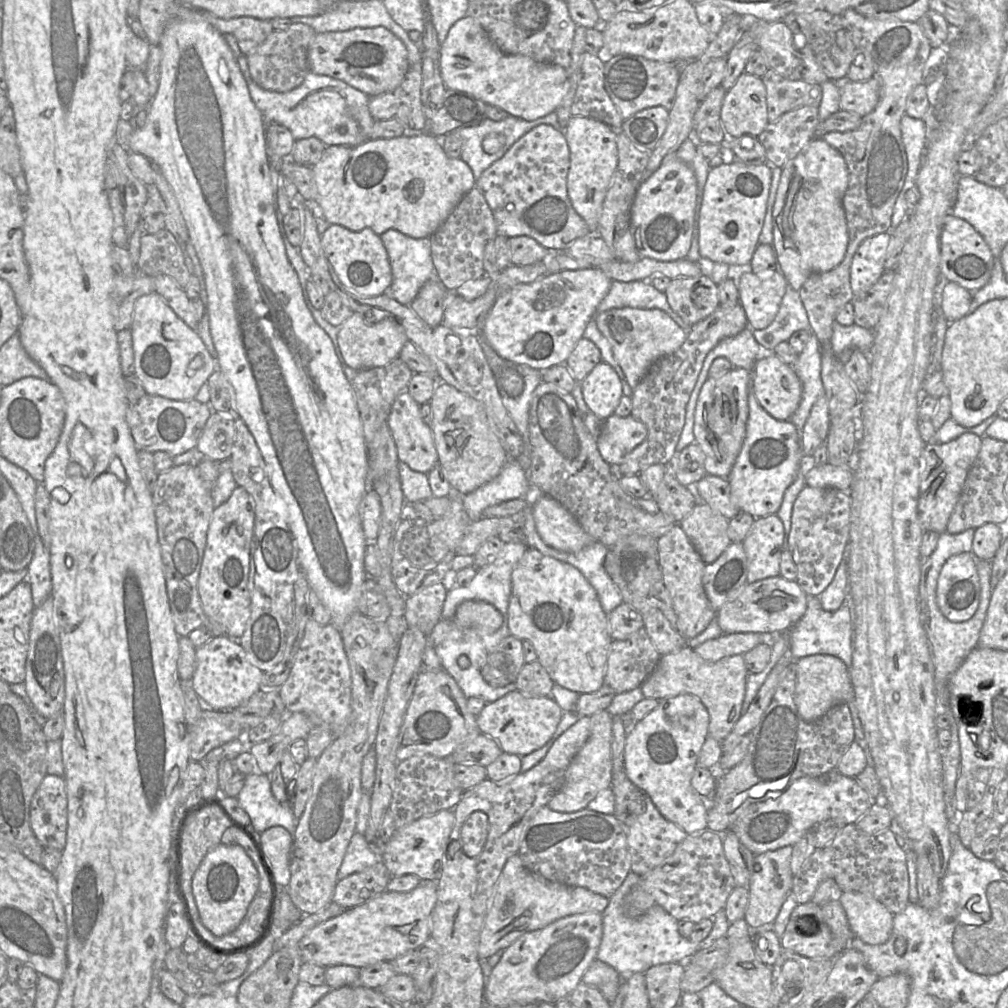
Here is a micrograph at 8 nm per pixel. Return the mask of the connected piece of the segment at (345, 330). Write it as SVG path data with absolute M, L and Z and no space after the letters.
M352 313L352 315L339 326L339 332L337 334L340 360L342 360L345 365L357 371L381 367L398 359L402 348L407 342L407 336L390 319L384 319L377 323L368 323L359 313Z

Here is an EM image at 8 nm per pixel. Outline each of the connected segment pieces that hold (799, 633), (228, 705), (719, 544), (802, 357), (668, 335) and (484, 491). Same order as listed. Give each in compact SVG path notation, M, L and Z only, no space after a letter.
M808 595L804 616L786 635L789 643L788 654L792 661L812 655L831 655L841 659L850 670L853 652L853 620L847 604L843 603L834 612L826 612L817 597Z
M214 636L196 650L192 686L200 700L200 709L227 711L240 707L260 689L263 673L250 663L238 639Z
M698 503L679 524L706 565L715 562L732 543L728 536L729 519L706 503Z
M814 334L811 335L802 352L799 353L797 361L793 365L789 366L793 368L802 383L801 401L798 408L789 420L796 426L800 433L808 418L811 407L816 401L818 401L820 397L824 396L824 388L821 381L821 352L817 338Z
M609 309L598 315L597 327L608 340L613 356L631 389L637 387L655 361L678 350L688 337L687 331L678 326L668 314L657 309Z
M510 458L494 479L462 495L462 502L470 521L475 522L482 518L483 511L489 506L524 498L528 488L527 472L516 458Z

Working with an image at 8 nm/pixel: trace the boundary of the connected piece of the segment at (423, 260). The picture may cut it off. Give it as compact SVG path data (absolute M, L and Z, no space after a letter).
M393 229L387 230L380 237L389 257L393 276L392 284L386 294L401 304L410 305L421 287L436 276L430 239L412 238Z

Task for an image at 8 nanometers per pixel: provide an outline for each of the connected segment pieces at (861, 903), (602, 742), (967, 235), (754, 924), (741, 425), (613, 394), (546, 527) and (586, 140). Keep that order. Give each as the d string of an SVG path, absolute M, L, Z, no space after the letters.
M843 892L840 899L854 935L872 945L885 943L893 929L893 917L883 904L860 892Z
M605 710L591 716L591 732L588 740L570 762L560 791L549 801L547 807L556 812L572 813L587 808L597 794L609 788L612 779L612 726L613 716Z
M948 214L940 233L940 274L948 282L954 282L969 291L985 286L994 271L996 258L982 235L967 221Z
M785 846L754 857L754 870L747 886L749 902L744 916L744 920L753 928L754 935L759 931L773 930L772 924L791 892L794 877L790 865L792 851L792 846Z
M733 368L719 378L709 377L700 389L693 432L695 443L705 454L707 474L727 478L742 448L749 415L749 382L750 370Z
M600 362L579 384L587 407L596 416L607 419L614 414L623 391L618 374L609 364Z
M546 494L534 504L533 515L541 538L557 550L577 553L594 541L561 503Z
M572 116L564 129L570 150L567 191L576 213L596 231L603 201L618 164L617 132L596 119Z

